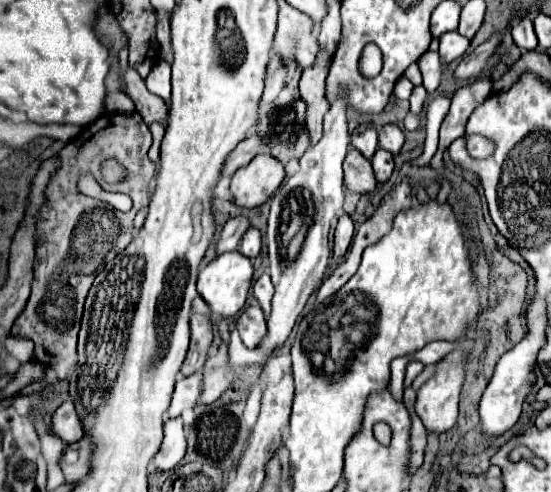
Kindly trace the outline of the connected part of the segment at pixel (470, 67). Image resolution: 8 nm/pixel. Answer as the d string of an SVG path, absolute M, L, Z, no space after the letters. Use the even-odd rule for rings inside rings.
M500 31L500 33L492 35L486 43L478 45L478 47L468 55L468 57L464 57L464 59L462 59L462 63L456 67L454 75L456 75L458 79L470 79L470 77L478 75L478 73L482 71L482 67L484 67L486 59L488 59L488 57L496 51L496 47L500 45L502 35L504 35L504 33Z

